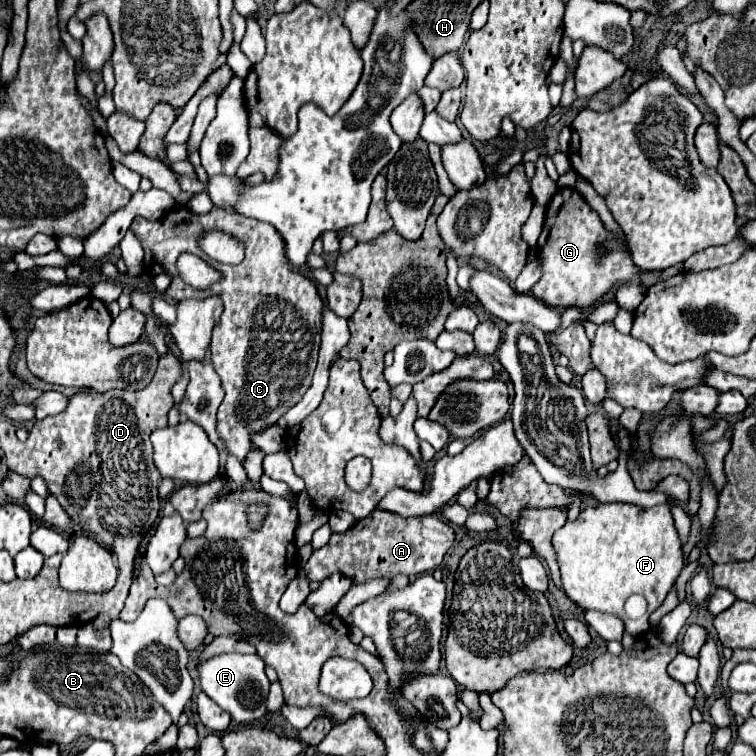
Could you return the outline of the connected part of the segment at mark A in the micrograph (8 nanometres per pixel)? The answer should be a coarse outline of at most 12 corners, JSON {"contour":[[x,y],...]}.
{"contour":[[374,510],[304,564],[354,584],[440,566],[454,530]]}

